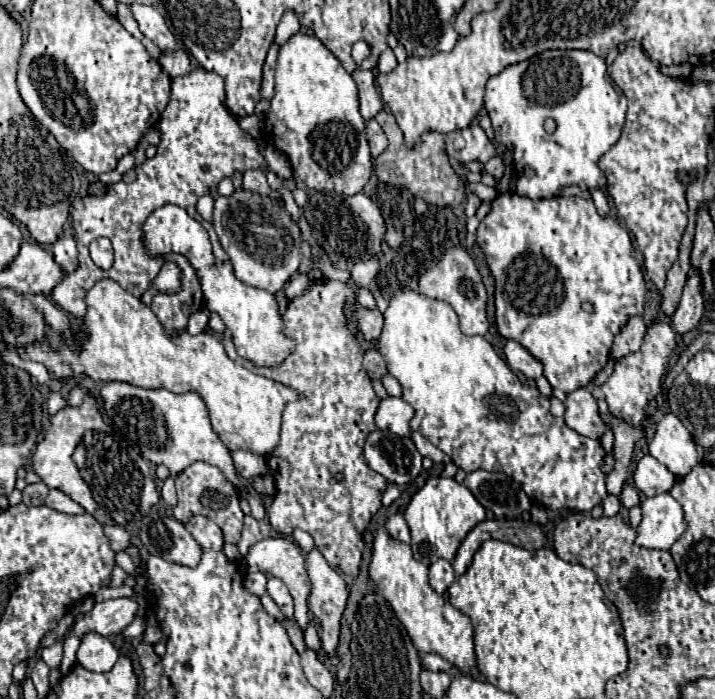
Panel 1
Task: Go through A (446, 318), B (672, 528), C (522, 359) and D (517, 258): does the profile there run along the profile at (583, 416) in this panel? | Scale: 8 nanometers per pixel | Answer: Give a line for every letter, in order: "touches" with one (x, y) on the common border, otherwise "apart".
A: touches (577, 431)
B: apart
C: apart
D: touches (576, 390)

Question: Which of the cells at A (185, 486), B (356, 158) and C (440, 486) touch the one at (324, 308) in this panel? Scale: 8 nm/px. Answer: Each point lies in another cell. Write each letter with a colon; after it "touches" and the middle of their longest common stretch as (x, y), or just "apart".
A: apart
B: apart
C: apart

